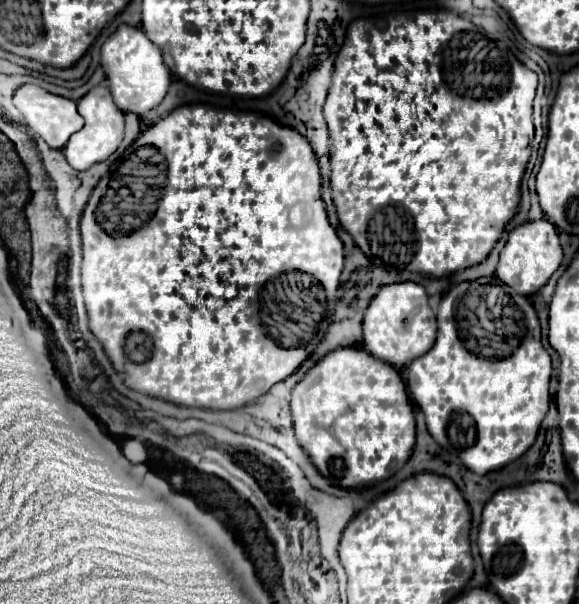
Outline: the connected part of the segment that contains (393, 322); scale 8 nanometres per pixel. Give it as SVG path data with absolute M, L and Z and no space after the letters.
M406 281L384 285L370 301L364 315L364 349L376 359L392 365L406 367L416 357L428 353L436 341L436 317L428 305L428 295L422 285Z

